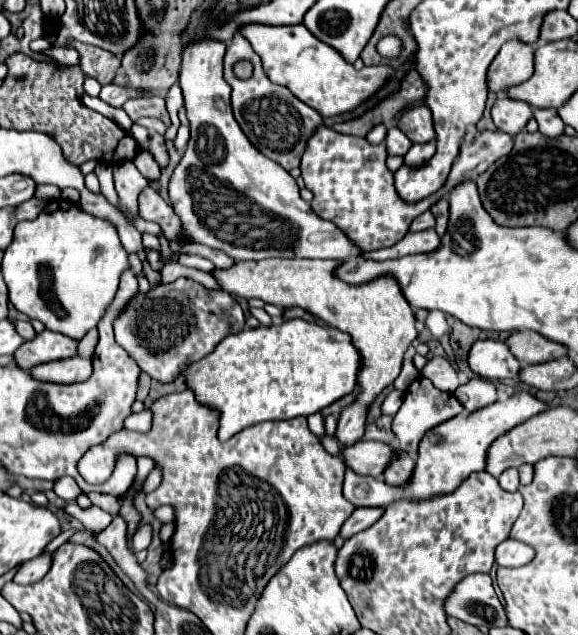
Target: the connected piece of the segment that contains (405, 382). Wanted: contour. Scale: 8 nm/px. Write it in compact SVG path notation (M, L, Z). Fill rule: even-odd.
M407 354L405 360L403 360L403 368L401 368L401 374L397 376L397 380L393 382L393 386L397 390L407 390L407 386L419 376L419 370L413 366L413 356Z

